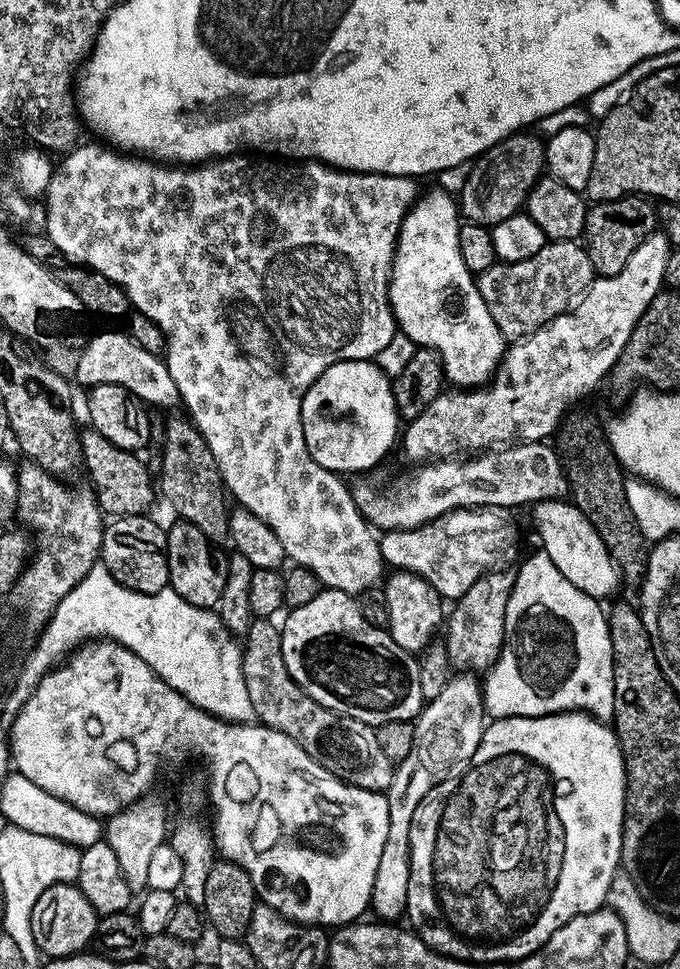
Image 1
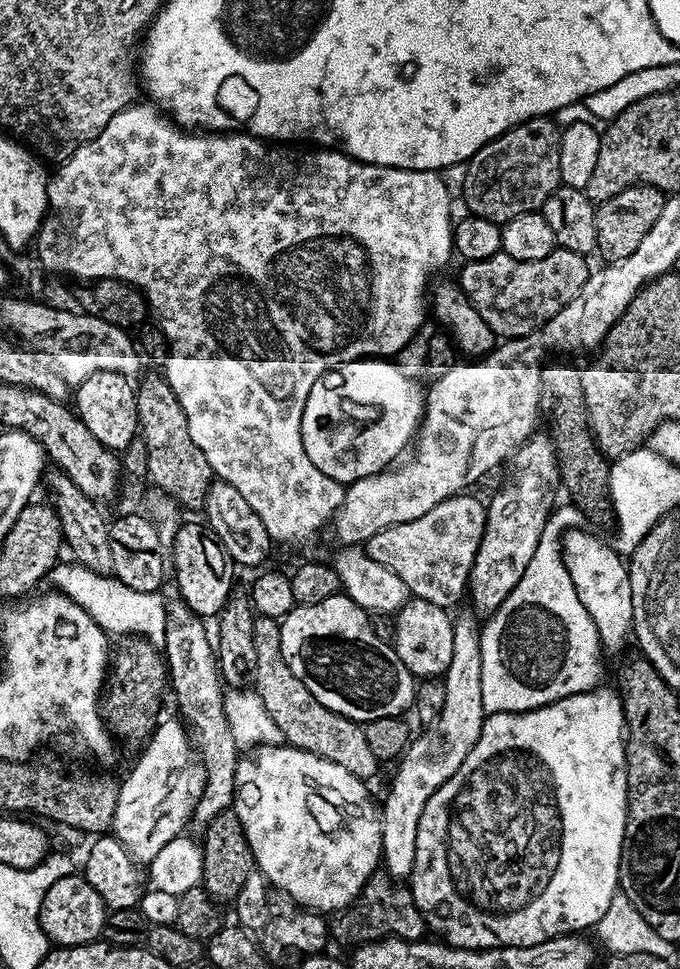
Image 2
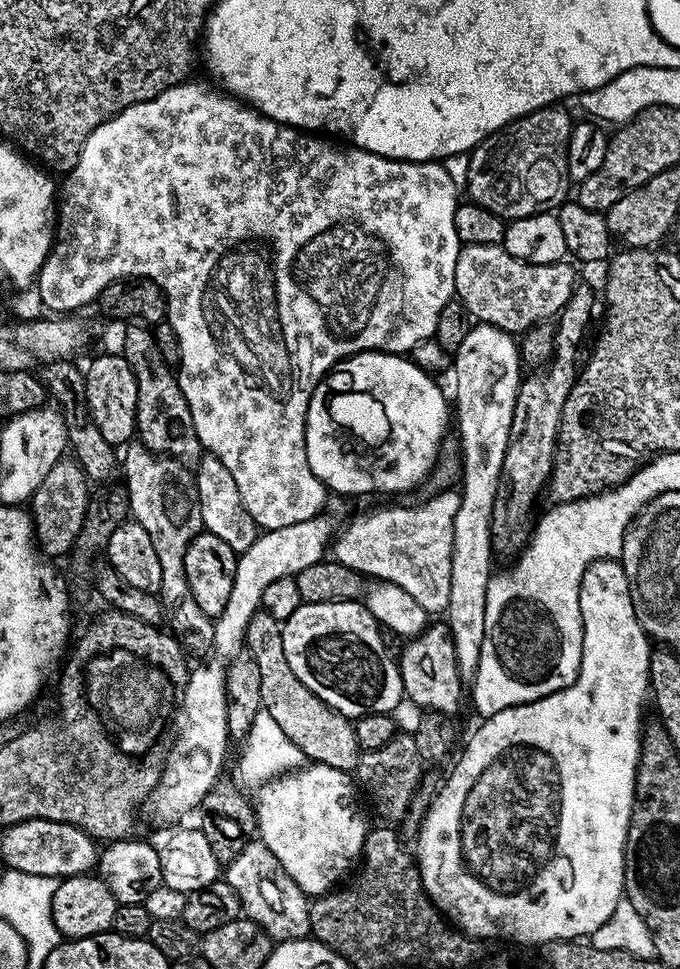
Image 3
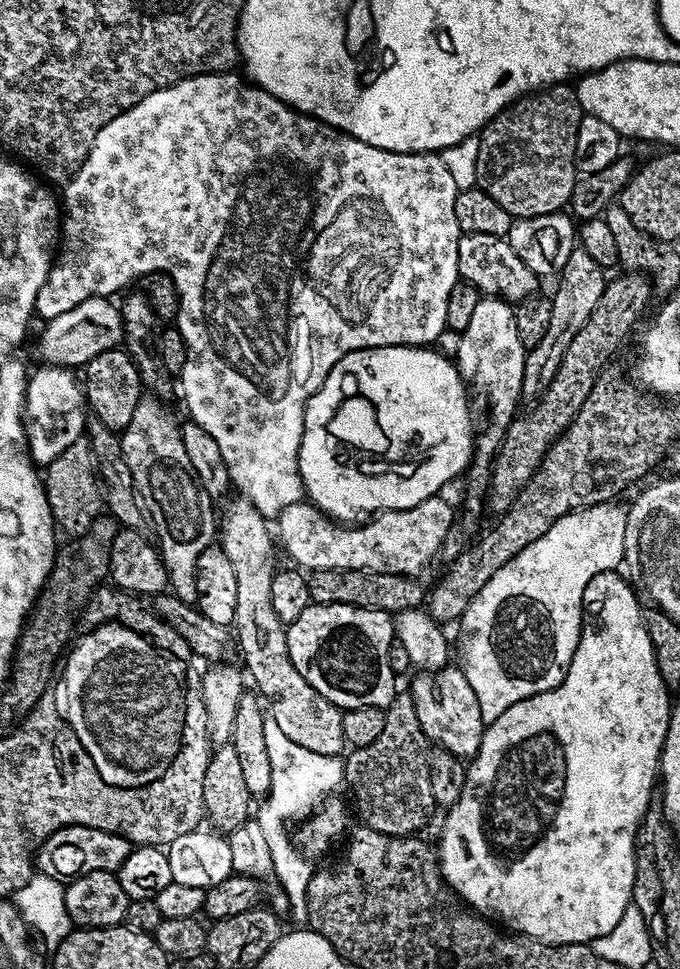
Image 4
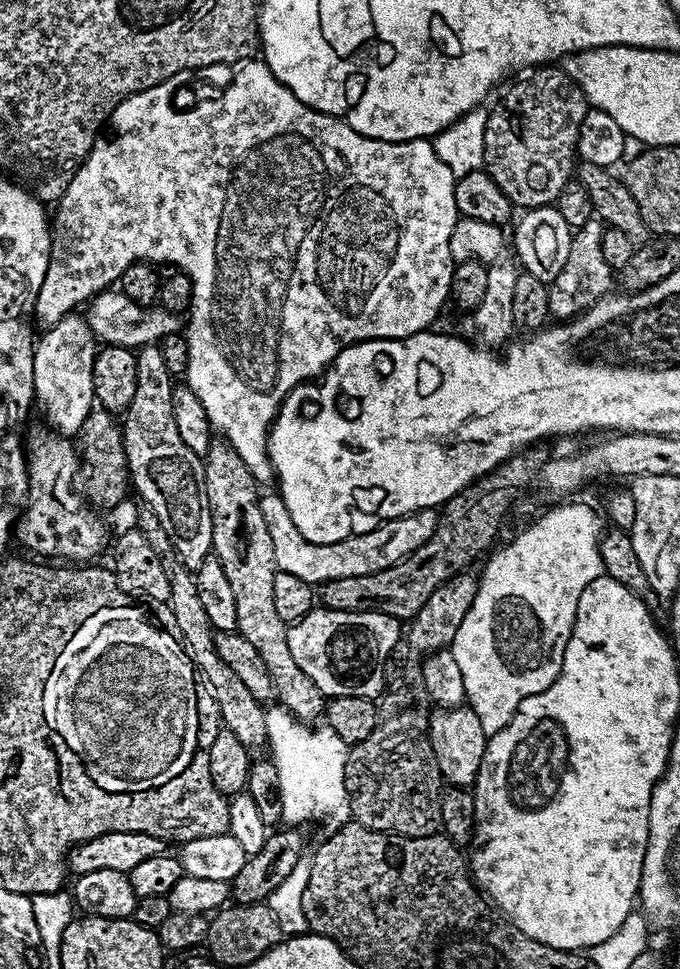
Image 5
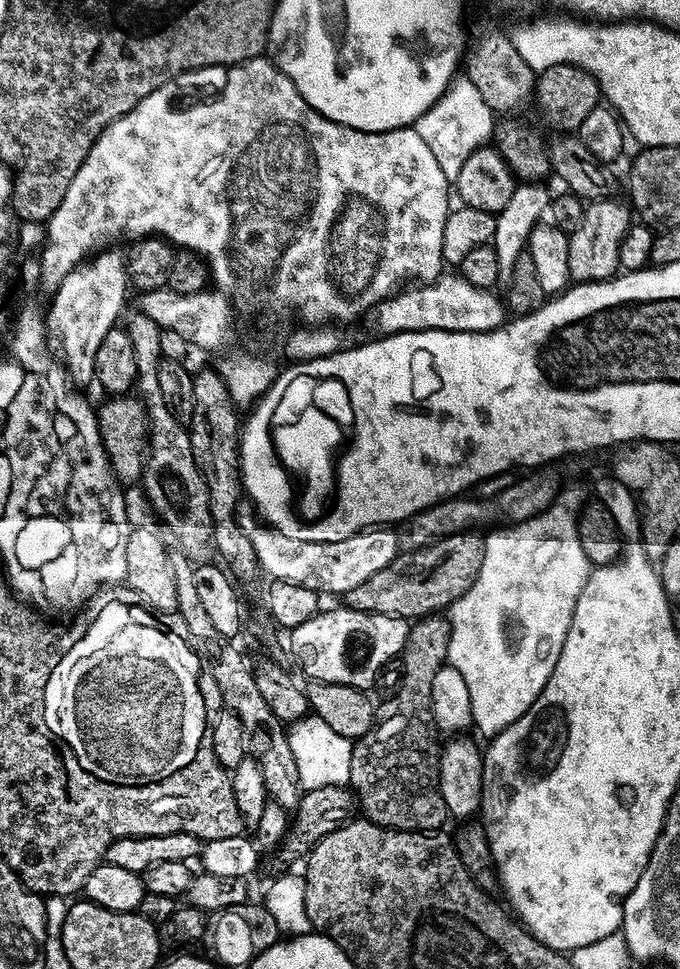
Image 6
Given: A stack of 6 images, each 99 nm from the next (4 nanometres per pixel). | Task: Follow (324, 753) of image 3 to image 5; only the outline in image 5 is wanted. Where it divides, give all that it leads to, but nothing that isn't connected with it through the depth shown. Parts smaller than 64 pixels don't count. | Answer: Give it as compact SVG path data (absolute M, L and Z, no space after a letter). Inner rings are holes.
M212 443L202 459L206 494L212 511L212 552L222 562L226 579L236 595L236 631L246 638L246 642L254 645L254 650L258 650L266 670L270 672L275 699L282 707L301 722L319 721L324 714L326 697L318 686L314 686L314 682L310 682L310 678L306 678L306 674L302 674L302 666L294 662L288 641L289 625L278 618L278 610L274 607L274 574L278 569L274 542L270 538L266 518L262 518L261 493L256 492L258 482L250 470L246 470L246 462L238 458L229 444Z

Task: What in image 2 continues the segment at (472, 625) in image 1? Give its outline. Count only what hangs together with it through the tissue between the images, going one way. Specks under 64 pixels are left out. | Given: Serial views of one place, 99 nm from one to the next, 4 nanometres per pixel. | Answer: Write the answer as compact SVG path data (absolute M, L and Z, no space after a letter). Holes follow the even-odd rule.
M537 430L521 448L510 457L510 465L516 473L486 504L488 518L484 523L484 533L474 558L472 572L468 575L467 599L472 599L471 611L477 617L487 618L496 613L496 607L522 582L534 550L538 550L540 535L546 530L546 522L557 507L556 488L561 487L560 463L556 461L556 448L551 435Z

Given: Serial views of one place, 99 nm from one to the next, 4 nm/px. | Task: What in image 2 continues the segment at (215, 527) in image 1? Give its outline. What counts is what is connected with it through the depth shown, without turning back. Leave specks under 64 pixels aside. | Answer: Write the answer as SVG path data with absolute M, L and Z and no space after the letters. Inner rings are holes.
M159 371L141 375L136 384L136 401L138 402L139 439L146 444L149 459L151 483L173 496L184 508L203 509L206 494L212 481L212 467L206 462L206 454L198 450L194 438L190 438L190 426L186 422L186 410L174 394L168 379Z

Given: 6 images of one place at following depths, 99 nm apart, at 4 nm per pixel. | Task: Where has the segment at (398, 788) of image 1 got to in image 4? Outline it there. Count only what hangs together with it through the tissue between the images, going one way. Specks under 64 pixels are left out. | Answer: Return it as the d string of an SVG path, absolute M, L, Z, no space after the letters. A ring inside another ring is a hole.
M484 296L470 317L470 326L460 333L458 350L454 357L456 369L465 385L477 388L488 399L488 425L484 433L474 440L472 462L466 473L466 481L472 488L487 489L488 474L500 443L508 429L508 423L515 420L522 401L522 378L524 377L524 357L526 349L518 338L515 328L516 309L509 301L499 296Z

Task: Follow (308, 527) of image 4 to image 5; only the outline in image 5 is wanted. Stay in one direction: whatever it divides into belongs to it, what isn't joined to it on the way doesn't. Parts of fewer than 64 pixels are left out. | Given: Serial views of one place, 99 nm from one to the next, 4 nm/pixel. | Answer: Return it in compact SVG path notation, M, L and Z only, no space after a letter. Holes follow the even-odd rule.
M267 494L260 497L262 518L266 518L266 526L270 530L270 538L274 542L274 558L279 571L295 574L306 583L319 586L334 578L350 578L358 574L374 574L378 570L386 570L394 566L402 558L406 558L418 546L422 546L434 534L438 512L435 508L420 508L406 516L395 516L393 520L385 520L373 532L364 532L347 536L342 542L333 544L315 544L306 538L294 526L290 518L290 510L283 496Z

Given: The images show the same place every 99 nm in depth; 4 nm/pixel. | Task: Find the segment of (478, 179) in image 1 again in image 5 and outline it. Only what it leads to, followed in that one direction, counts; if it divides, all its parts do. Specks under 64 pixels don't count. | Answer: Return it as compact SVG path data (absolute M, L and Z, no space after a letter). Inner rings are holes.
M540 66L525 76L528 77L517 84L509 83L508 93L501 98L500 104L490 108L484 139L483 171L494 178L498 190L502 190L502 194L506 194L506 198L510 198L513 206L520 210L555 205L562 190L573 179L574 165L578 160L578 130L582 130L582 122L590 107L580 87L565 74L563 67Z

